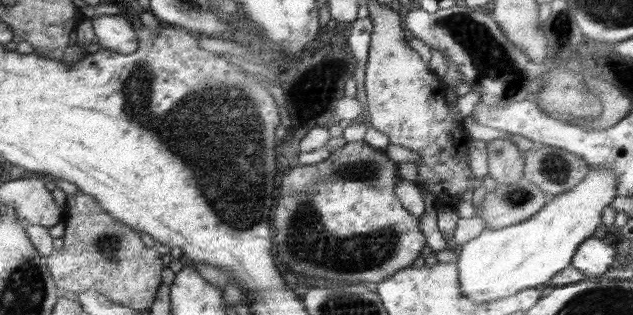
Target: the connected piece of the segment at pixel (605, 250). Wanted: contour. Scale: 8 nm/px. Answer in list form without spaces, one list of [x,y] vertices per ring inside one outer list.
[[[591,236],[579,245],[571,263],[587,278],[598,279],[609,271],[615,258],[615,249],[611,245]]]

